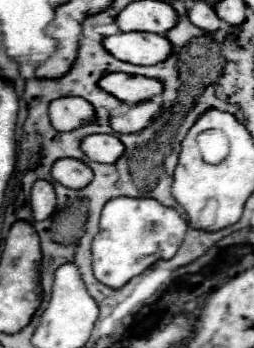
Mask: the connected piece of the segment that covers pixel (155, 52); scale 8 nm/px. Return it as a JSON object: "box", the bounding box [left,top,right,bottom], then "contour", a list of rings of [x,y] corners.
{"box":[103,33,173,65],"contour":[[[117,33],[105,37],[103,45],[117,59],[135,65],[157,65],[173,53],[171,41],[157,33]]]}

